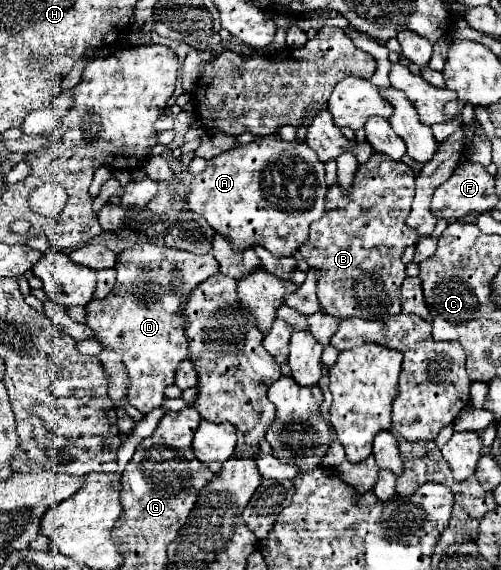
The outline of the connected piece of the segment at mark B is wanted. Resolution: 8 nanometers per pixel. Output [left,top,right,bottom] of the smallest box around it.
[299,153,417,321]

